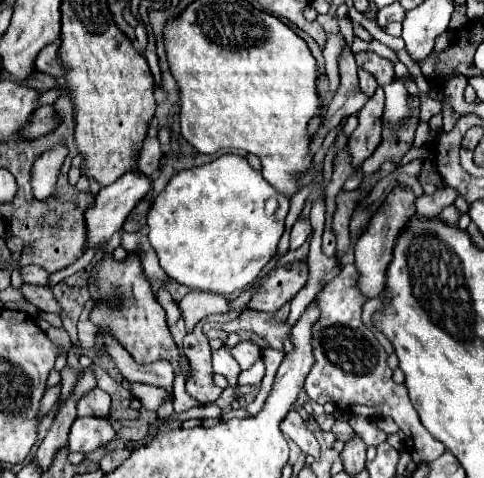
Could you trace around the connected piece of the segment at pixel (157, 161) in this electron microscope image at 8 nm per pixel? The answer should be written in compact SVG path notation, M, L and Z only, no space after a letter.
M147 138L143 144L143 152L139 152L139 170L147 176L151 176L153 172L159 172L161 166L161 144L157 138Z

